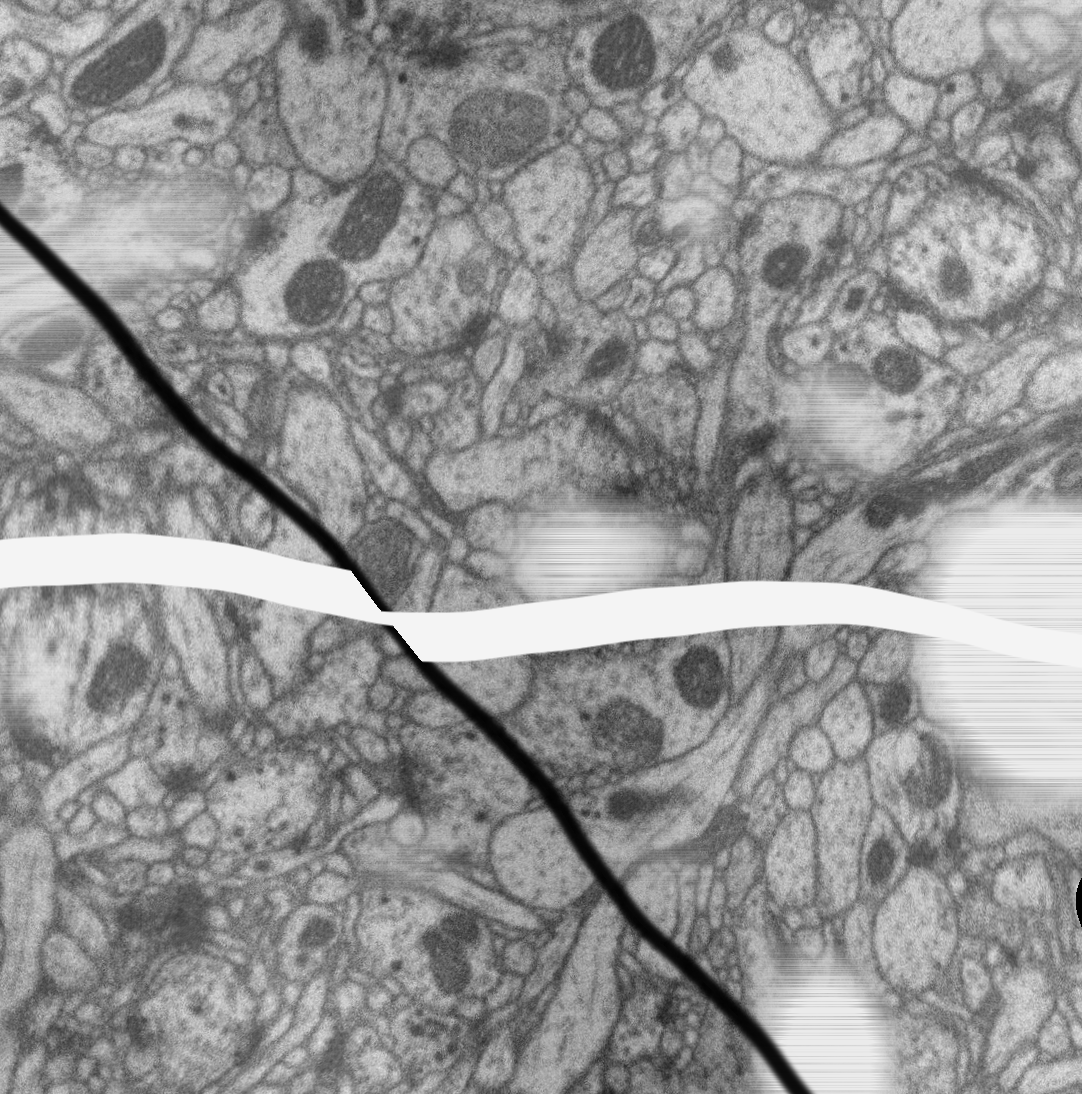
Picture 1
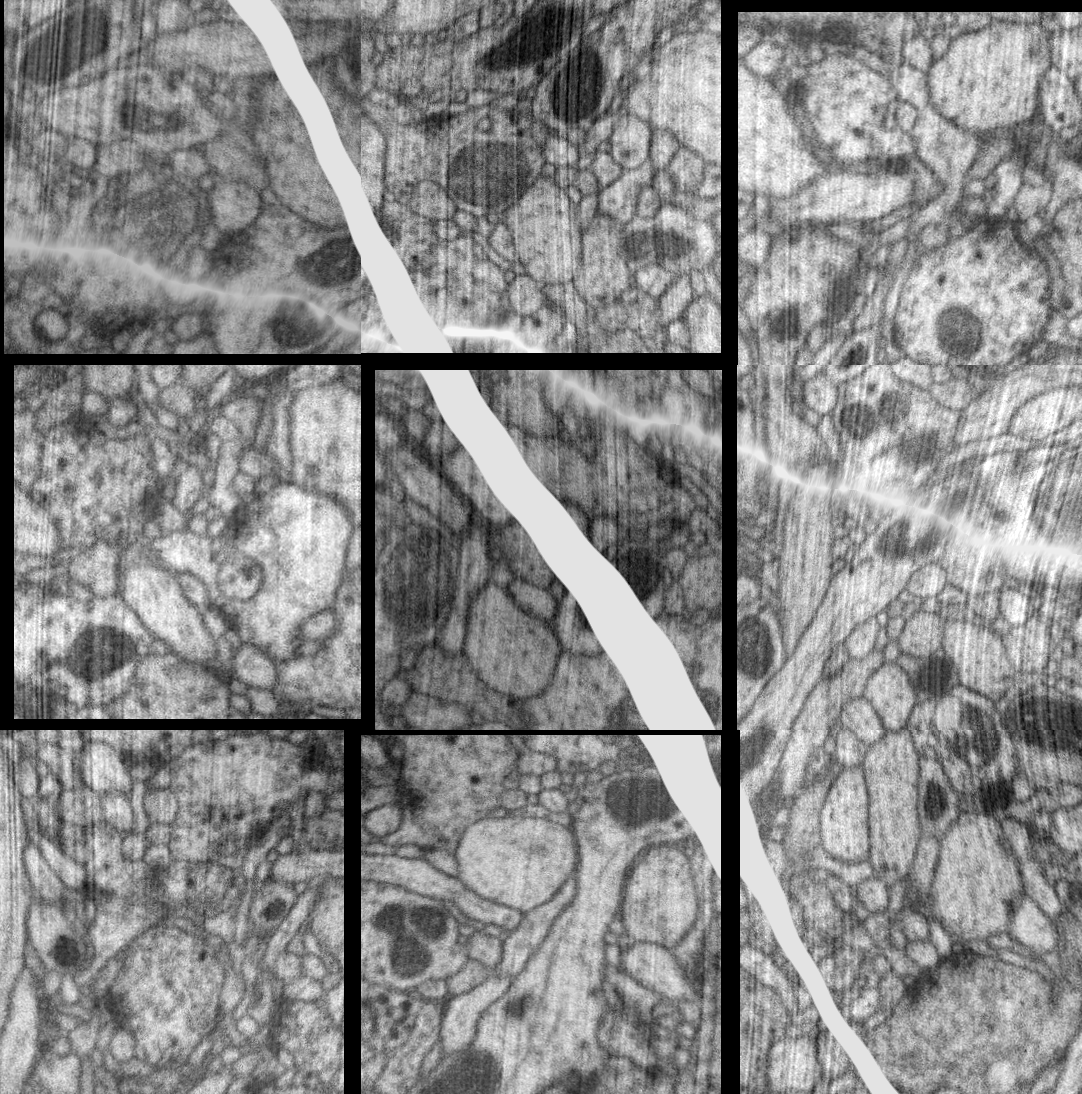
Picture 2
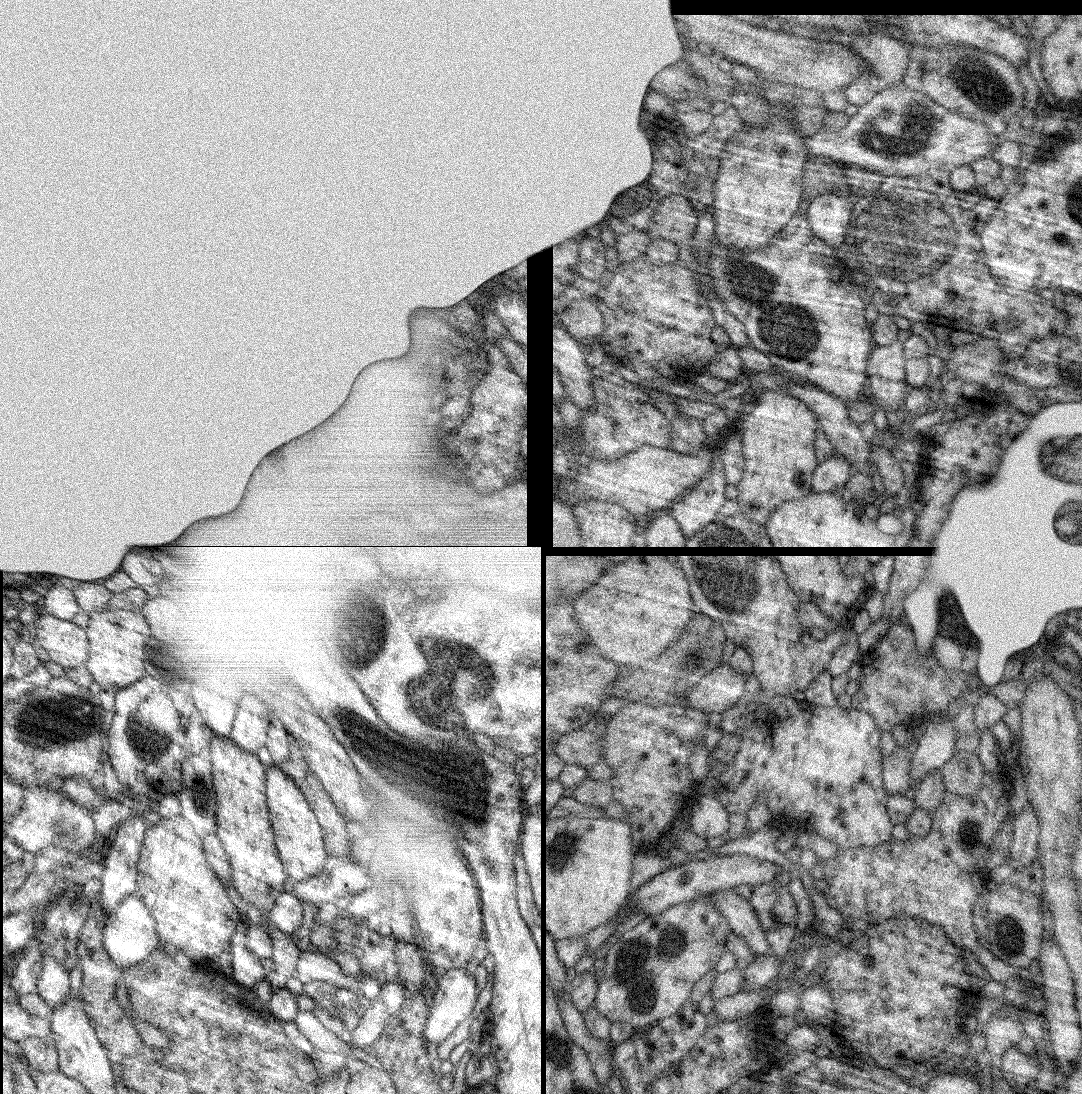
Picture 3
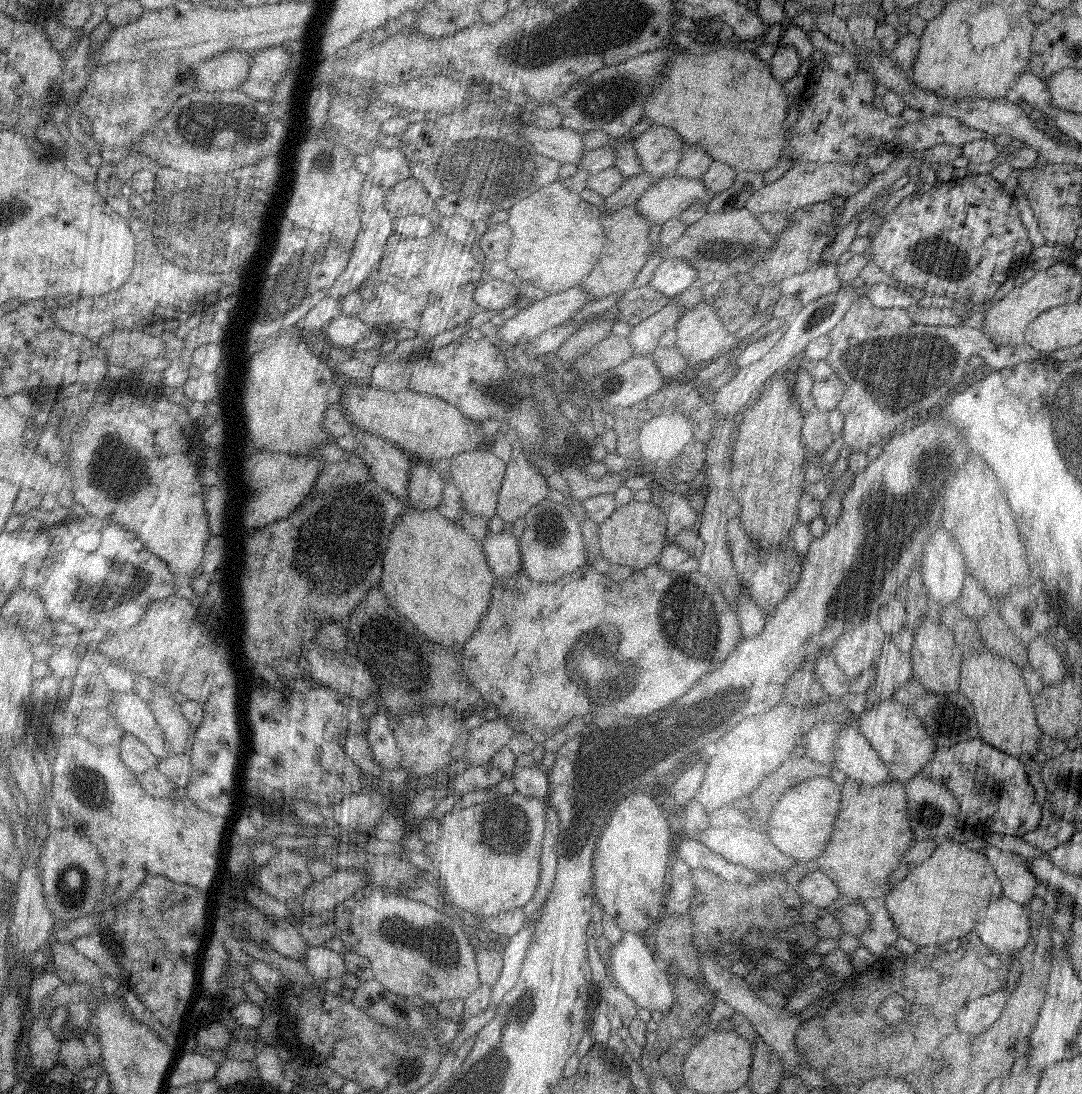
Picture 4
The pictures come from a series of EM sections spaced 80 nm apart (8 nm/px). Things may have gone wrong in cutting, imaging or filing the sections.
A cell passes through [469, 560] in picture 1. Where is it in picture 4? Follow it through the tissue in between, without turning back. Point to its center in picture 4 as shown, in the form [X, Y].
[503, 552]

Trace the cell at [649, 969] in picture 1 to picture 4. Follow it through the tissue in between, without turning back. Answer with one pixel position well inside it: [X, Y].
[635, 970]

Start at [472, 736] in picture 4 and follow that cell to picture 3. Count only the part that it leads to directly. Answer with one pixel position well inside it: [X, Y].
[579, 747]

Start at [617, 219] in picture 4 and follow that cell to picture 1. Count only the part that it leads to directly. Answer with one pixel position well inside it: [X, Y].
[604, 259]

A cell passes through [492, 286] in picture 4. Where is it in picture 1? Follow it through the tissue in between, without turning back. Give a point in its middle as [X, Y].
[519, 297]

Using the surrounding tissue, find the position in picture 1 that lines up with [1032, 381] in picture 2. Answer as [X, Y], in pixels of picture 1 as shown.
[1046, 344]

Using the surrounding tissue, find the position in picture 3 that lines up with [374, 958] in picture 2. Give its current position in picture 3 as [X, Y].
[674, 986]

